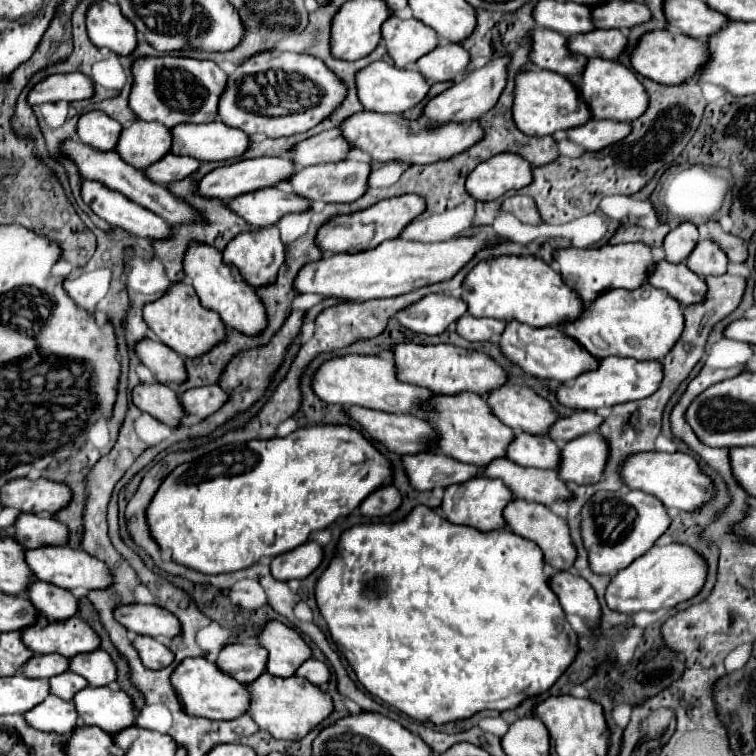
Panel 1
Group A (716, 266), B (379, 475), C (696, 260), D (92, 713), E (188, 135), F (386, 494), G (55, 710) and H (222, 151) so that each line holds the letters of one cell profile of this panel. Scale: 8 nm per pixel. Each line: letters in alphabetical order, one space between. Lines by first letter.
A C
B
D
E H
F
G

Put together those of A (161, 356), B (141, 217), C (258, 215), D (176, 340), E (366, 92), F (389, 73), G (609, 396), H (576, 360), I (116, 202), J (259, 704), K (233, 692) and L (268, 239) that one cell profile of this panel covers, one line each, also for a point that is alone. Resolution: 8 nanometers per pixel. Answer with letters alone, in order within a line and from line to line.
A
B I
C
D
E F
G
H
J
K
L

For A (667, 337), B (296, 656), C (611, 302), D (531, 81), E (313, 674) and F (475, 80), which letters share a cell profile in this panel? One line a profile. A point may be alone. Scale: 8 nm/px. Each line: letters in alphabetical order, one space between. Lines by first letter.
A C
B
D
E
F

